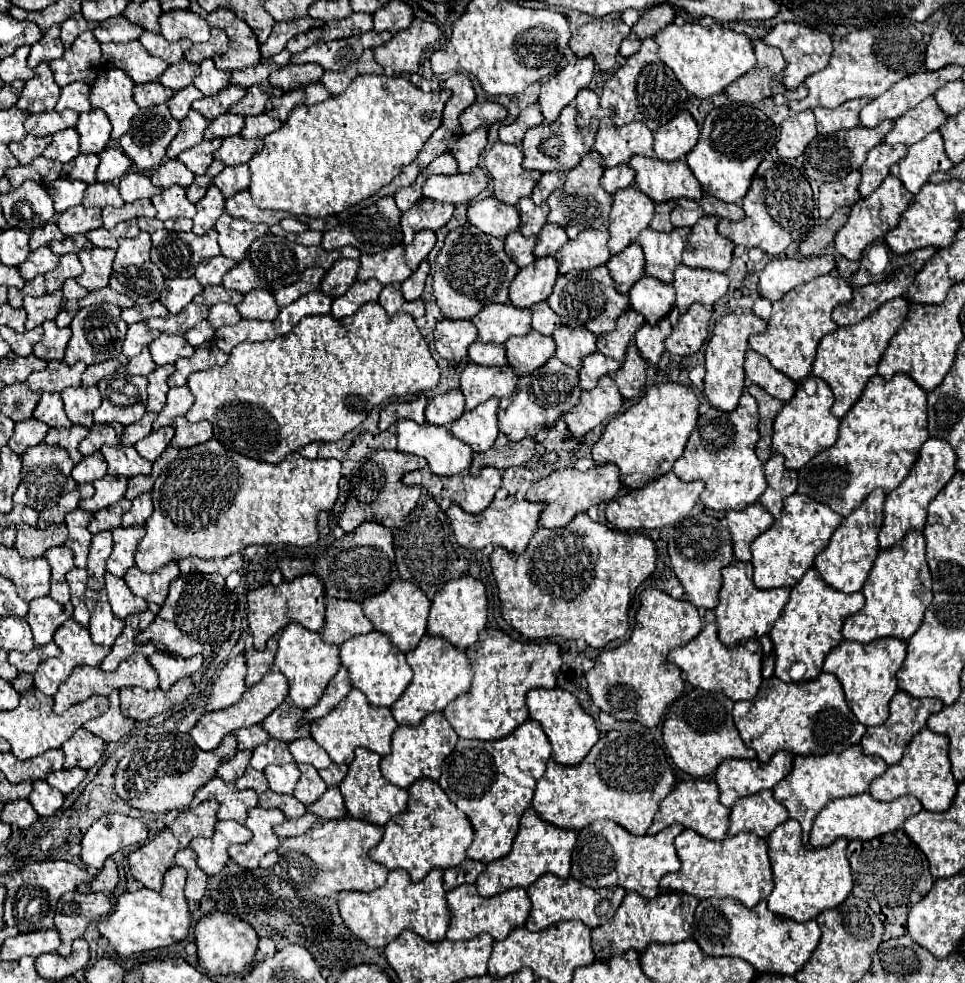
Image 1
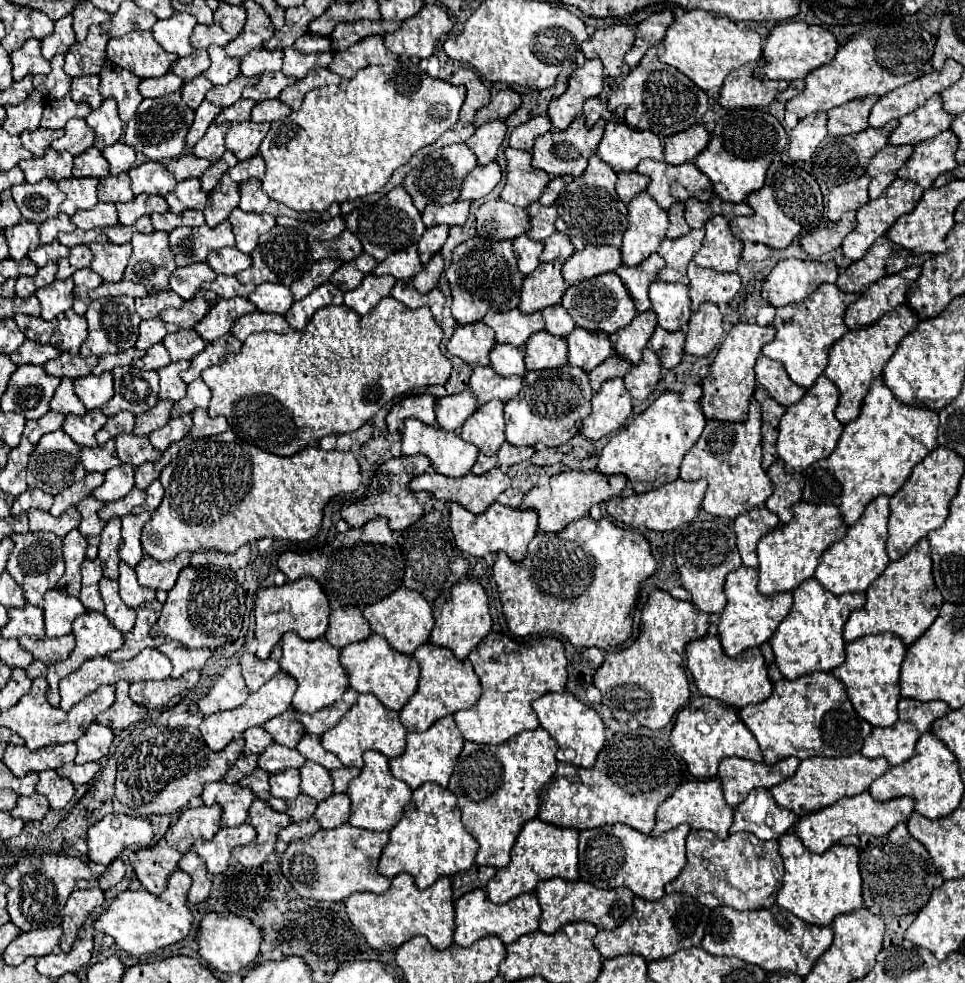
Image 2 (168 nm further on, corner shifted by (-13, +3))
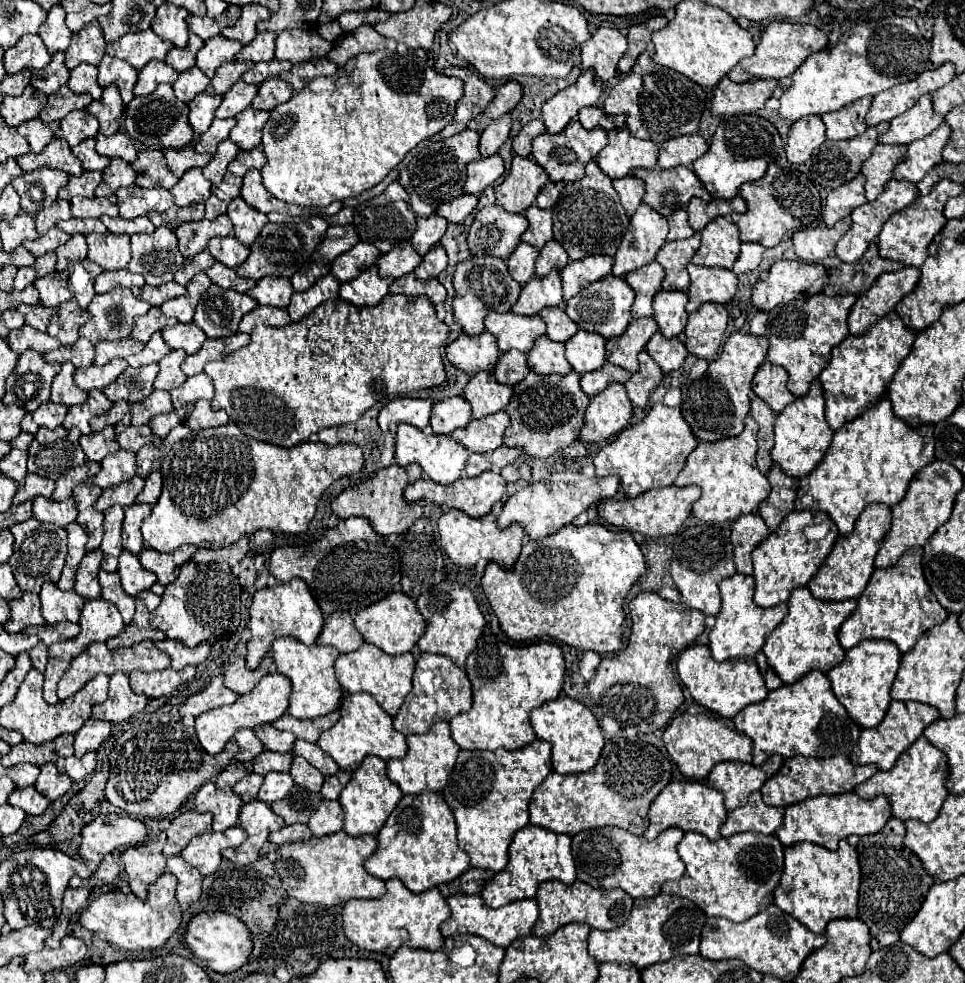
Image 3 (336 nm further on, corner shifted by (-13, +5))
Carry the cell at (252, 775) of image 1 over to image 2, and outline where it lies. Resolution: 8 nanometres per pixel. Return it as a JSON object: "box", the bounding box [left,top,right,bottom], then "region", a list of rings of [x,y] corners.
{"box":[239,768,271,800],"region":[[[255,768],[255,772],[243,780],[239,780],[239,784],[243,788],[249,788],[259,800],[269,800],[271,794],[269,794],[269,774],[263,772],[261,768]]]}

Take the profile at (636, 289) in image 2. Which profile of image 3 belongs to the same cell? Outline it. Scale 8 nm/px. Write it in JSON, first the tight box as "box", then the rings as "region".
{"box":[625,262,663,318],"region":[[[651,262],[639,270],[633,270],[625,276],[627,284],[635,290],[635,302],[631,308],[633,318],[645,318],[653,314],[653,296],[661,290],[663,266],[659,262]]]}

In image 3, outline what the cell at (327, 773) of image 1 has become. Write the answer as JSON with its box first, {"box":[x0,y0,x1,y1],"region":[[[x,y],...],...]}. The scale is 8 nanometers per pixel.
{"box":[321,770,351,800],"region":[[[339,770],[333,776],[325,776],[325,784],[321,788],[321,796],[327,798],[327,800],[337,800],[339,794],[341,794],[341,790],[349,782],[349,778],[351,778],[351,774],[349,772],[343,772],[343,770]]]}

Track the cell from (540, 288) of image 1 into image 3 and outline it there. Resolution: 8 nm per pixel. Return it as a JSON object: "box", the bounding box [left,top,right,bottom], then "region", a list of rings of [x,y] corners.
{"box":[513,272,563,316],"region":[[[549,272],[547,276],[533,276],[519,294],[519,300],[513,306],[515,314],[535,316],[547,306],[557,306],[563,300],[561,276],[559,272]]]}

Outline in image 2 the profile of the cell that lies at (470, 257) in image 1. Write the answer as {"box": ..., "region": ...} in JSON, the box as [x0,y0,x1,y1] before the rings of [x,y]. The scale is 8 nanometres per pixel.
{"box":[447,238,523,324],"region":[[[471,238],[453,250],[453,262],[447,268],[447,282],[453,296],[453,316],[457,324],[473,324],[483,320],[489,310],[505,312],[519,306],[519,292],[523,274],[517,270],[517,258],[511,250],[511,240],[487,242],[483,238]]]}

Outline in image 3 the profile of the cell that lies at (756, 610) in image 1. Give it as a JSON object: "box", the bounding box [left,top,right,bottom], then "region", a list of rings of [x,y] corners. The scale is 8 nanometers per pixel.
{"box":[709,574,787,660],"region":[[[733,574],[721,582],[721,598],[723,608],[717,614],[717,622],[709,634],[709,648],[715,660],[731,660],[731,658],[745,658],[757,654],[767,636],[775,630],[775,626],[787,616],[787,604],[777,604],[771,608],[761,608],[753,602],[755,594],[755,578],[745,574]]]}

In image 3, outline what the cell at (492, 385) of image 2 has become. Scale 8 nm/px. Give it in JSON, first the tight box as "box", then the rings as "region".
{"box":[463,372,513,418],"region":[[[475,372],[463,390],[463,398],[473,408],[473,418],[483,418],[491,412],[503,410],[511,400],[513,388],[509,384],[495,382],[489,372]]]}

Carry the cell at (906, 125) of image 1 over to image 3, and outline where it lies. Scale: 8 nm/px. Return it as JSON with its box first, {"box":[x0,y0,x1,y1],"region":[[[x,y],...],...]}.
{"box":[879,94,945,144],"region":[[[925,94],[923,98],[919,98],[919,102],[911,110],[891,120],[891,128],[879,136],[879,142],[909,144],[913,140],[929,136],[943,122],[945,122],[945,116],[933,110],[931,94]]]}

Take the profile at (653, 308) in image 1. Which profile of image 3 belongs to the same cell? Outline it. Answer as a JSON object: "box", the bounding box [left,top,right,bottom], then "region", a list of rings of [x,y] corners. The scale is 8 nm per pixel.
{"box":[653,290,687,338],"region":[[[659,290],[653,300],[653,318],[665,338],[675,338],[687,324],[687,294],[679,290]]]}

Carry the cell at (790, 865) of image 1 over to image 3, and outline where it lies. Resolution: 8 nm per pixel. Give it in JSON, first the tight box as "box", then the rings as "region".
{"box":[773,840,861,934],"region":[[[841,840],[835,852],[825,850],[819,844],[799,842],[785,848],[783,876],[779,886],[775,888],[773,898],[781,910],[797,918],[811,932],[823,934],[829,920],[857,916],[859,884],[861,884],[861,868],[857,850],[849,846],[847,840]]]}

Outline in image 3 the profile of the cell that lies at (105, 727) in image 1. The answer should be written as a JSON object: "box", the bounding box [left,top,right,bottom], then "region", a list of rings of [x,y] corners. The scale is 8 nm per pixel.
{"box":[93,672,147,724],"region":[[[115,672],[111,676],[111,684],[109,684],[109,698],[107,702],[99,704],[93,708],[93,718],[103,718],[111,724],[129,720],[133,714],[143,712],[147,706],[147,698],[133,694],[133,690],[129,688],[129,678],[121,672]]]}

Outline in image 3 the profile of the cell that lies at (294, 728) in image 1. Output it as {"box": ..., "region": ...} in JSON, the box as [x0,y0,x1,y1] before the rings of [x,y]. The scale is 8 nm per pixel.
{"box":[255,724,295,752],"region":[[[273,724],[257,726],[255,728],[255,734],[257,734],[257,738],[261,738],[265,750],[273,750],[273,752],[291,752],[293,750],[295,734],[281,732]]]}

